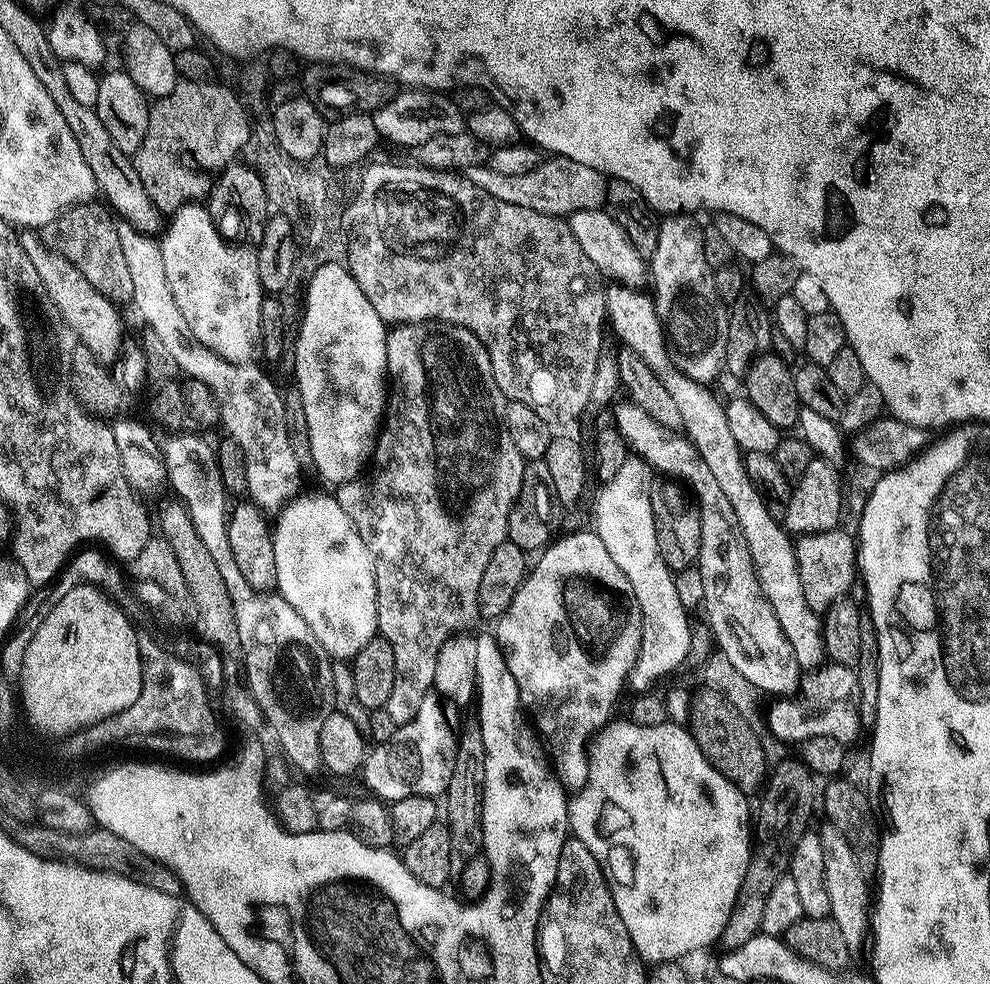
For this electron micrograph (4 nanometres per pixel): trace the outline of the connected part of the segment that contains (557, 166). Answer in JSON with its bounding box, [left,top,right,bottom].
[466,155,609,218]

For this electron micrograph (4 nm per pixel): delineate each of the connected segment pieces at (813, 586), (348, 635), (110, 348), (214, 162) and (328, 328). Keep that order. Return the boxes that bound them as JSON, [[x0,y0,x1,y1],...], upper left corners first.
[[795,527,858,614],[272,494,378,662],[19,231,126,366],[138,79,254,206],[296,266,390,486]]

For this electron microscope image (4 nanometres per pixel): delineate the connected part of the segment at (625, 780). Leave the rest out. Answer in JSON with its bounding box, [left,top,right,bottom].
[568,718,754,965]

